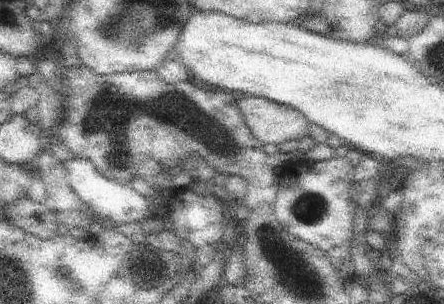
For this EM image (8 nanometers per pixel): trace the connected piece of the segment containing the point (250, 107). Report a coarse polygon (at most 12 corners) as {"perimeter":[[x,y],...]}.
{"perimeter":[[245,94],[236,103],[253,136],[279,145],[309,135],[293,107]]}

